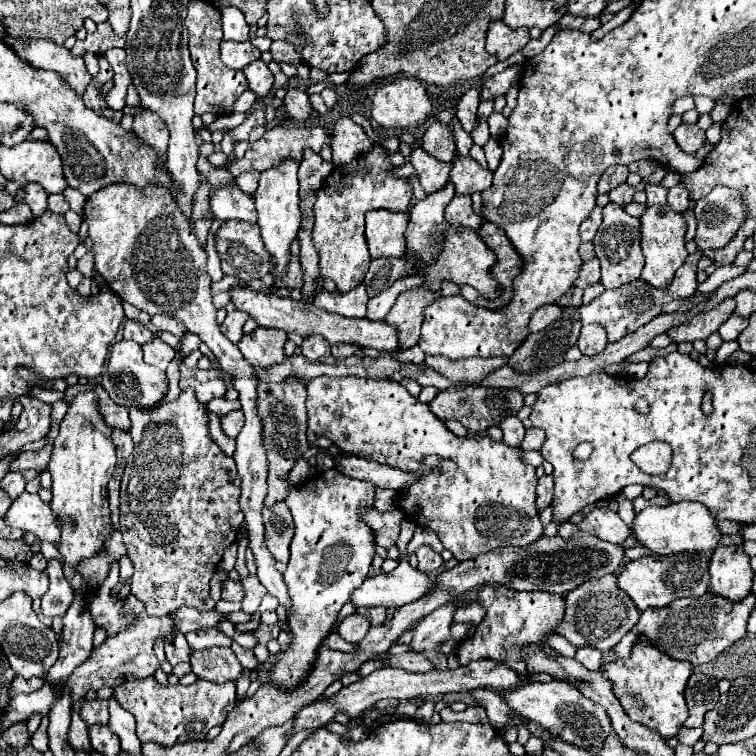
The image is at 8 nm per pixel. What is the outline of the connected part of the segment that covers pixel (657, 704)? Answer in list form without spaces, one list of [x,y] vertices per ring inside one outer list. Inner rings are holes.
[[[639,642],[633,646],[631,658],[617,660],[605,666],[607,680],[613,682],[613,692],[621,700],[625,712],[631,720],[641,722],[643,726],[659,732],[665,740],[677,736],[679,728],[687,720],[687,704],[685,704],[685,684],[691,676],[693,666],[687,662],[671,660],[667,654],[659,652],[647,642]]]

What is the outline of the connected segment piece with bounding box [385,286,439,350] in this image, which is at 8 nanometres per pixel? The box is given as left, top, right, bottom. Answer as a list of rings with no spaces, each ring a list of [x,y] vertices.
[[[423,286],[413,288],[413,290],[405,290],[397,296],[385,322],[393,324],[397,328],[401,350],[407,350],[417,344],[419,328],[423,322],[423,308],[429,306],[437,296],[439,296],[437,292],[427,290]]]

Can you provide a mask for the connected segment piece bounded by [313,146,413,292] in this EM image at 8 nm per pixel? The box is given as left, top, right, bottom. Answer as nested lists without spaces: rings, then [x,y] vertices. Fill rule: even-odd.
[[[375,146],[371,152],[361,154],[359,158],[355,158],[351,164],[345,166],[335,166],[333,174],[329,174],[317,194],[317,202],[315,202],[315,228],[313,228],[313,244],[317,248],[319,254],[319,272],[321,278],[329,278],[337,284],[339,292],[349,292],[351,288],[355,288],[355,284],[363,282],[363,276],[367,274],[369,268],[369,250],[367,250],[367,242],[365,242],[365,212],[375,210],[375,208],[385,208],[385,210],[393,210],[393,212],[407,212],[411,198],[413,198],[413,190],[407,184],[407,180],[403,178],[393,178],[391,170],[394,166],[387,158],[387,150],[381,146]]]

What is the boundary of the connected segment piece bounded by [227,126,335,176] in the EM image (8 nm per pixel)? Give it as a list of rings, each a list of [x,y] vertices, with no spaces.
[[[277,126],[277,128],[269,130],[269,132],[265,132],[263,138],[259,138],[255,144],[251,144],[251,146],[247,148],[247,152],[245,152],[245,156],[243,156],[241,160],[233,160],[231,164],[227,164],[227,168],[231,170],[233,176],[239,176],[241,172],[247,172],[247,170],[259,170],[259,172],[263,172],[263,170],[267,170],[267,168],[275,168],[275,164],[281,164],[281,162],[287,160],[287,158],[291,158],[291,160],[295,160],[297,164],[301,164],[301,162],[303,162],[303,150],[305,150],[307,146],[309,146],[313,152],[321,152],[323,144],[329,144],[329,146],[331,146],[333,138],[335,138],[333,132],[331,132],[331,134],[325,132],[323,126],[317,126],[317,128],[297,126],[297,128],[293,128],[293,130],[283,128],[283,126]]]

